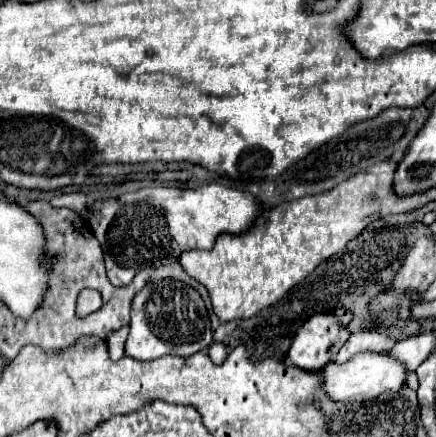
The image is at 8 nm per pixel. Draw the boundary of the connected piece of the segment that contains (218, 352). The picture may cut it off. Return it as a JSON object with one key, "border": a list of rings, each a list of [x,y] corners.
{"border":[[[212,343],[208,355],[210,355],[210,359],[212,359],[214,363],[220,365],[220,363],[226,359],[226,355],[228,355],[228,347],[226,347],[224,343]]]}

